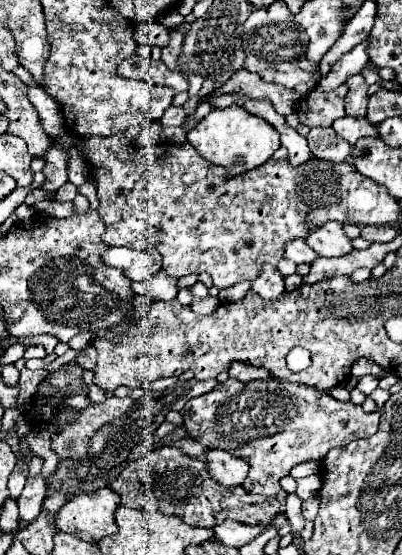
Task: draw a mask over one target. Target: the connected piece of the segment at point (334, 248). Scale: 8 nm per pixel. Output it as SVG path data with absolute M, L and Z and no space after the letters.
M328 220L322 226L316 226L314 230L308 232L308 236L304 240L306 240L306 244L310 244L310 248L318 256L344 256L344 254L352 252L350 238L344 236L342 224L334 222L334 220Z

